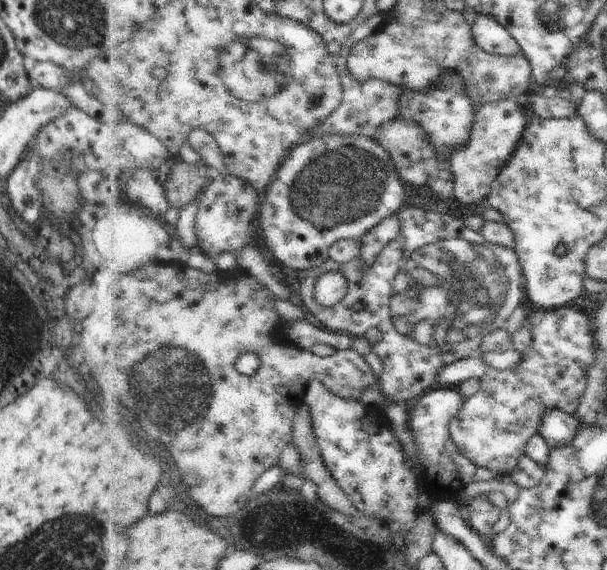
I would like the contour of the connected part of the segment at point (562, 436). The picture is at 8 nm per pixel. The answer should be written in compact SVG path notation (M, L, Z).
M550 410L545 415L541 433L549 441L551 449L563 448L579 434L579 421L562 410Z

